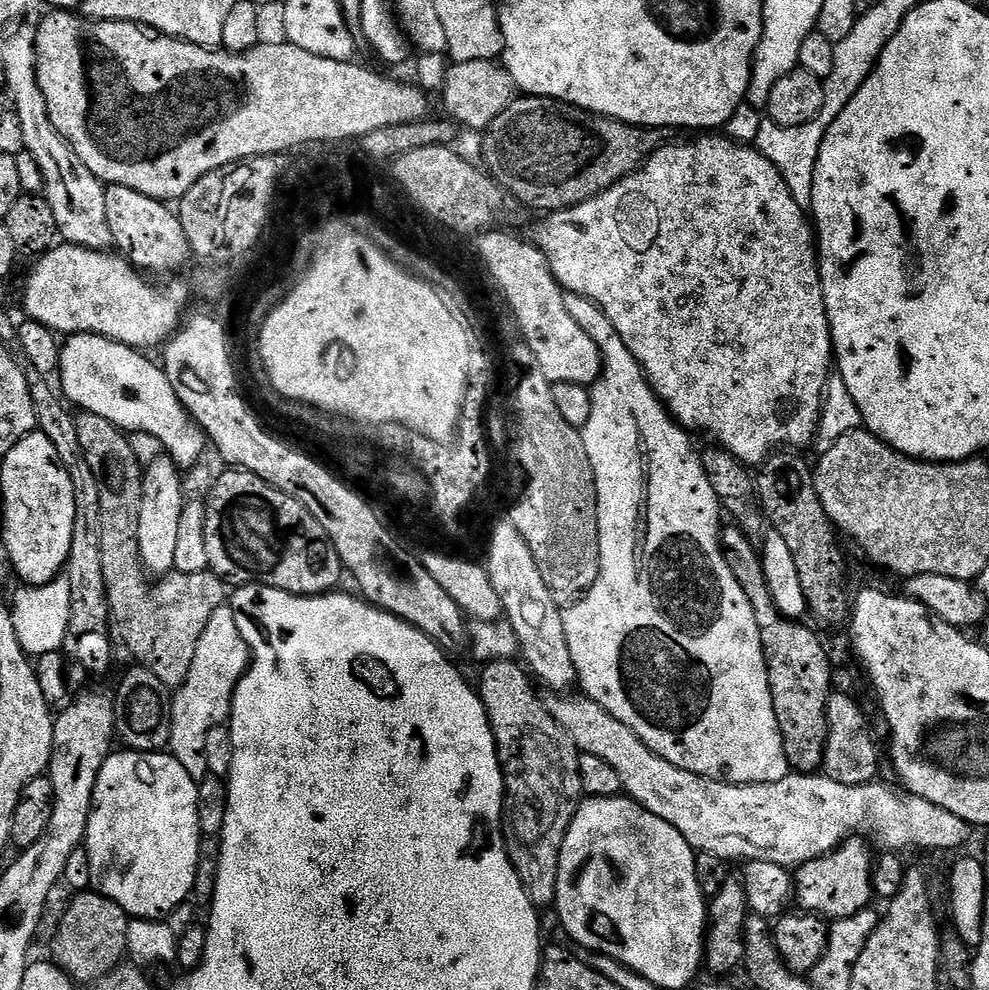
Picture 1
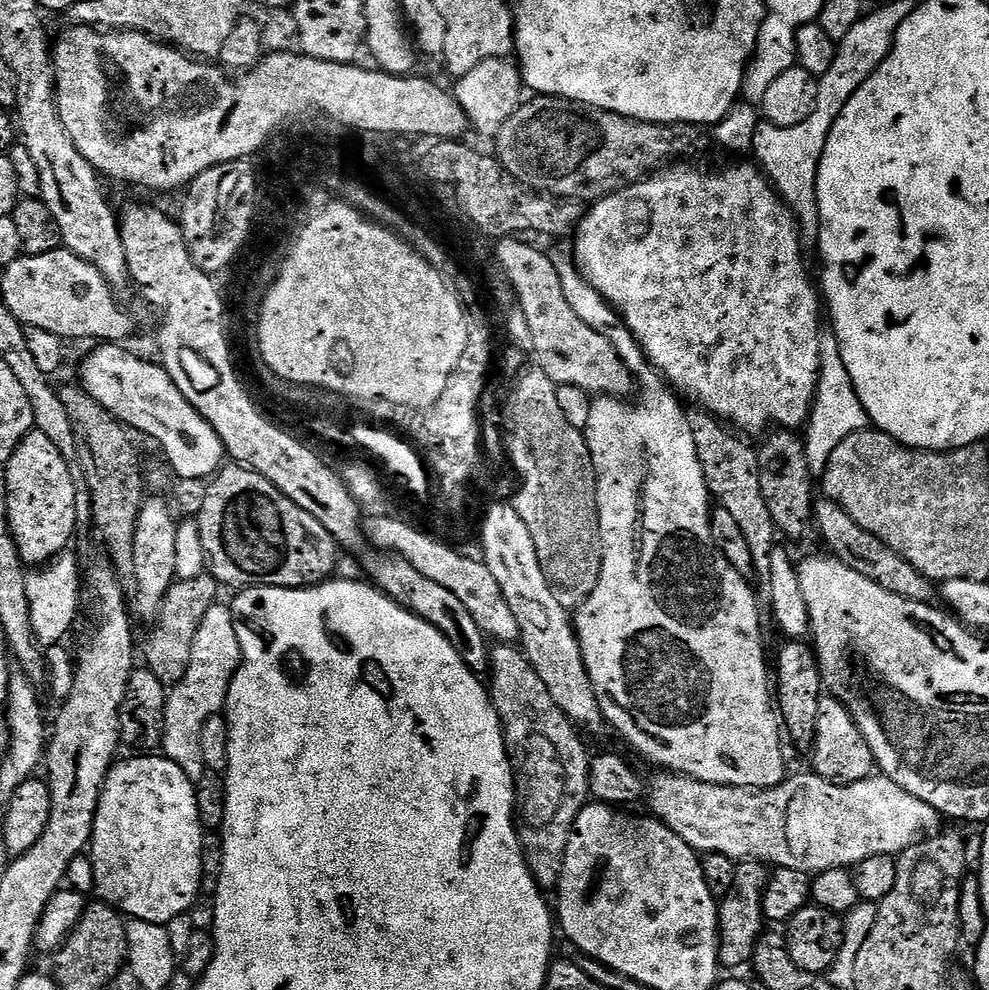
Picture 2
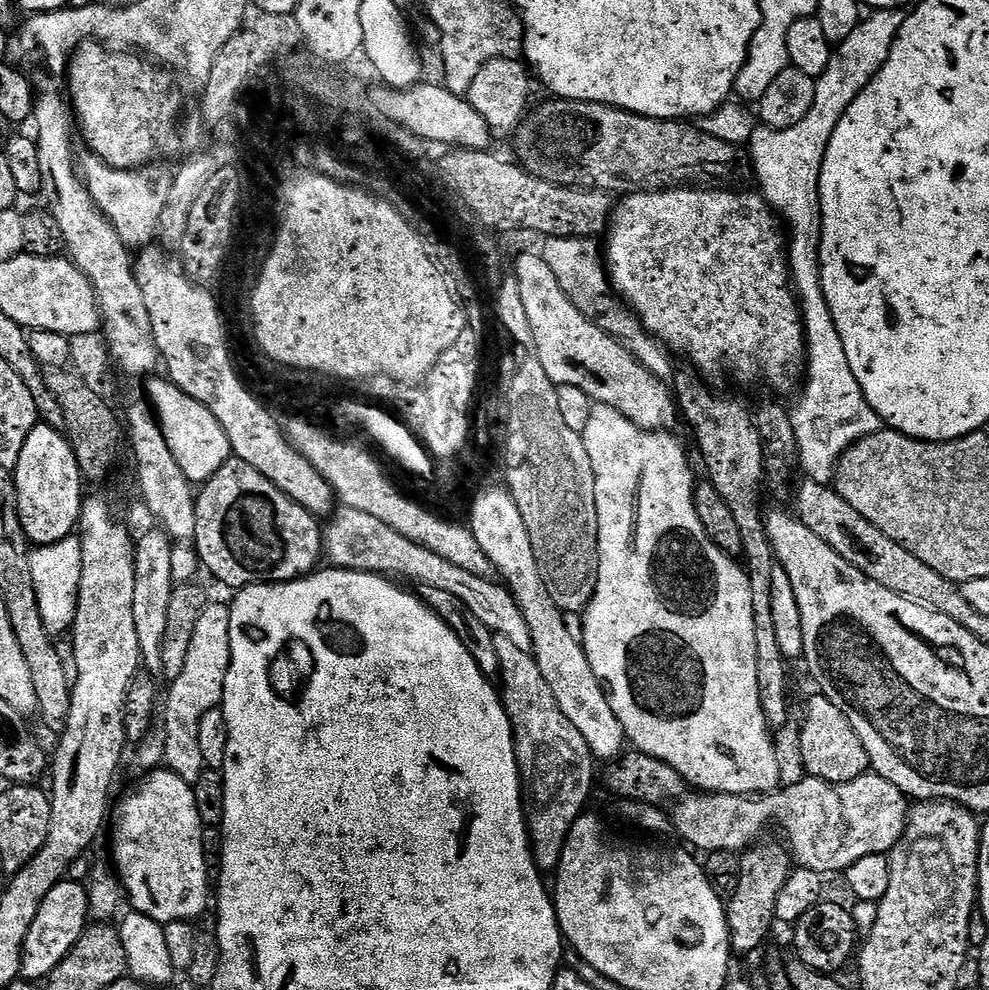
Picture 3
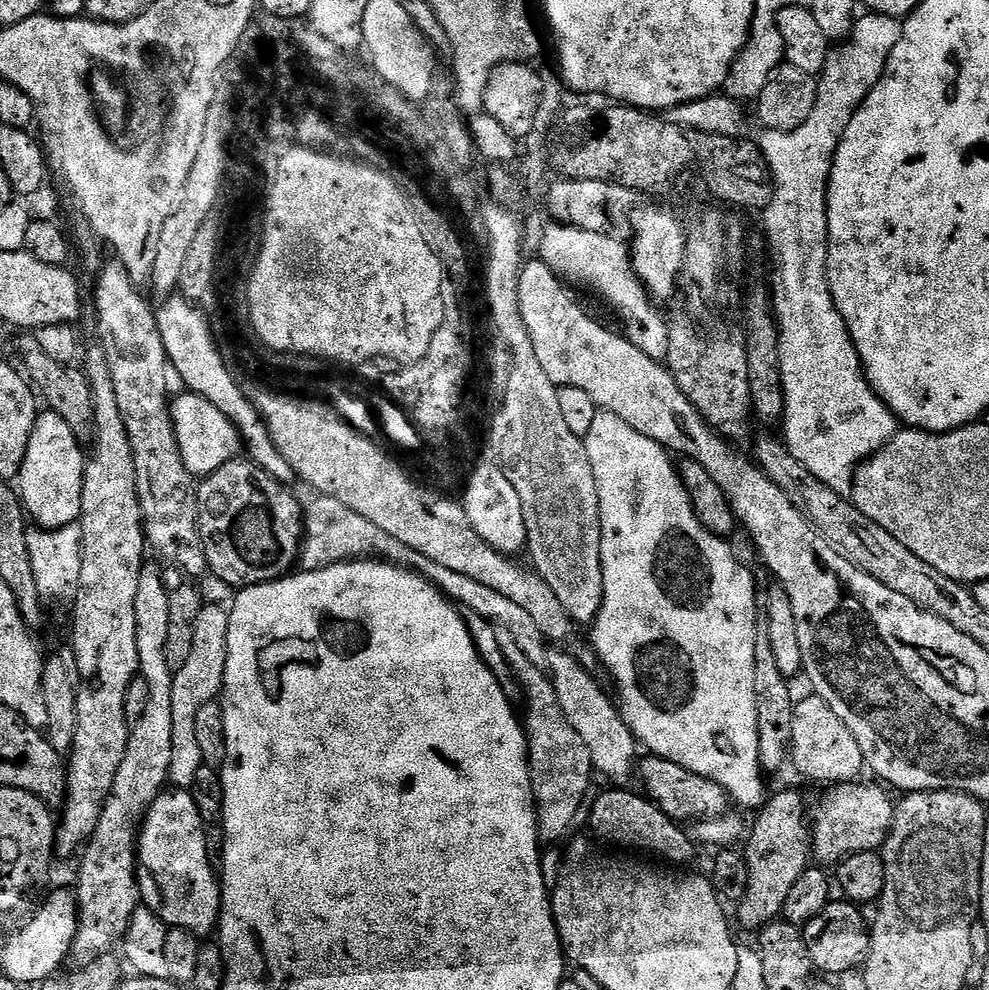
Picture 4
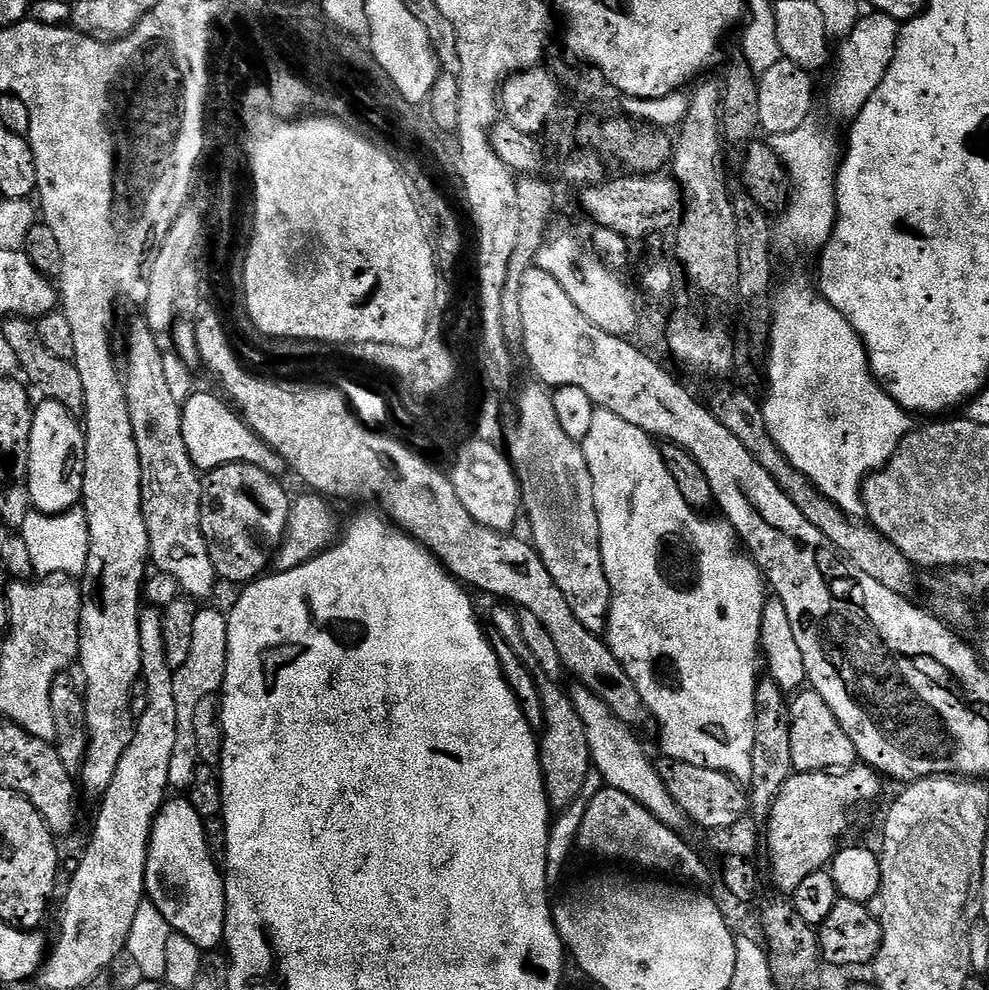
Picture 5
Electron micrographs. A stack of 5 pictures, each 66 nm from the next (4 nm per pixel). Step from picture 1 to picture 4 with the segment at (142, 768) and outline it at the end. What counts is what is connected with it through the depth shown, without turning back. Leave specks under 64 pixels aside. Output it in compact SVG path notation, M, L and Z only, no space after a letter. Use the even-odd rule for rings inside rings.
M165 790L160 793L155 802L149 806L148 811L144 813L144 819L140 825L138 839L136 841L136 880L140 884L140 899L143 907L149 908L154 914L158 914L158 918L162 918L162 922L168 925L169 928L189 928L191 932L195 932L201 938L208 936L217 931L218 921L220 918L220 880L218 879L217 869L208 861L206 854L206 838L204 837L205 823L202 817L198 814L198 806L194 806L194 798L191 791L188 790Z

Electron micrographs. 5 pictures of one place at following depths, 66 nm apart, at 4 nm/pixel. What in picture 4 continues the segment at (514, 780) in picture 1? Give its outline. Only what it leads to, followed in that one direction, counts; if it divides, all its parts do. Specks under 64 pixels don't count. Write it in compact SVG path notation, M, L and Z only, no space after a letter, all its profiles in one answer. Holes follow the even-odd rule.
M496 625L494 634L497 636L498 643L502 645L502 654L506 654L506 660L510 662L518 678L523 699L528 699L524 712L522 708L522 723L524 734L528 737L528 769L532 771L532 793L536 799L536 829L540 832L541 841L560 840L571 830L580 807L582 812L589 799L588 787L592 784L592 776L594 777L590 750L586 750L586 742L582 742L582 734L578 734L578 730L574 730L574 726L570 724L570 718L566 718L566 710L562 708L562 702L558 702L558 694L554 694L552 677L545 669L534 666L534 662L530 662L526 654L522 654L518 642L506 627Z

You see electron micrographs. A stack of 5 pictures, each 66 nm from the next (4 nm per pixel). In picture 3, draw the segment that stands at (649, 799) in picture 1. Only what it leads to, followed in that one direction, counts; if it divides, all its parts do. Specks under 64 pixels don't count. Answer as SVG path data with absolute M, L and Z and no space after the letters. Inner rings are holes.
M875 774L859 776L854 778L854 782L845 784L831 784L809 775L805 775L803 779L789 788L784 786L775 792L755 796L735 796L721 792L692 794L696 796L685 794L671 805L671 827L674 832L676 828L677 834L685 840L685 845L693 844L688 846L693 849L701 848L701 853L726 850L739 854L757 843L771 824L777 824L784 831L783 839L790 849L793 861L801 868L821 874L843 874L850 866L854 866L854 862L858 862L858 858L866 858L870 854L883 856L891 852L892 847L904 837L910 800L902 790L898 790L898 786L894 786L894 782L886 782L886 778Z

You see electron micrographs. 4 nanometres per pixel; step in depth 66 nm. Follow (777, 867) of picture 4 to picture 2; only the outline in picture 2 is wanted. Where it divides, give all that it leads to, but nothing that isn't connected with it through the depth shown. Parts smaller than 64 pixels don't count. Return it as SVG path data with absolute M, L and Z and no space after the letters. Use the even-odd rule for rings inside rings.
M755 860L737 863L734 886L730 894L719 897L718 926L720 927L720 967L740 968L751 965L758 938L766 930L764 918L764 891L768 885L770 872L765 865Z

